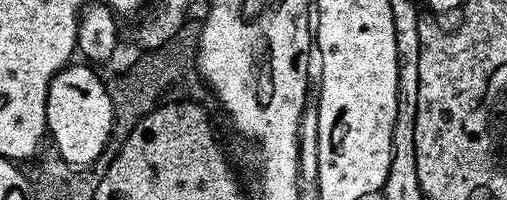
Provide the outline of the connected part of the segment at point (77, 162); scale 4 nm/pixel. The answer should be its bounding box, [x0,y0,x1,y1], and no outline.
[46,63,114,167]

